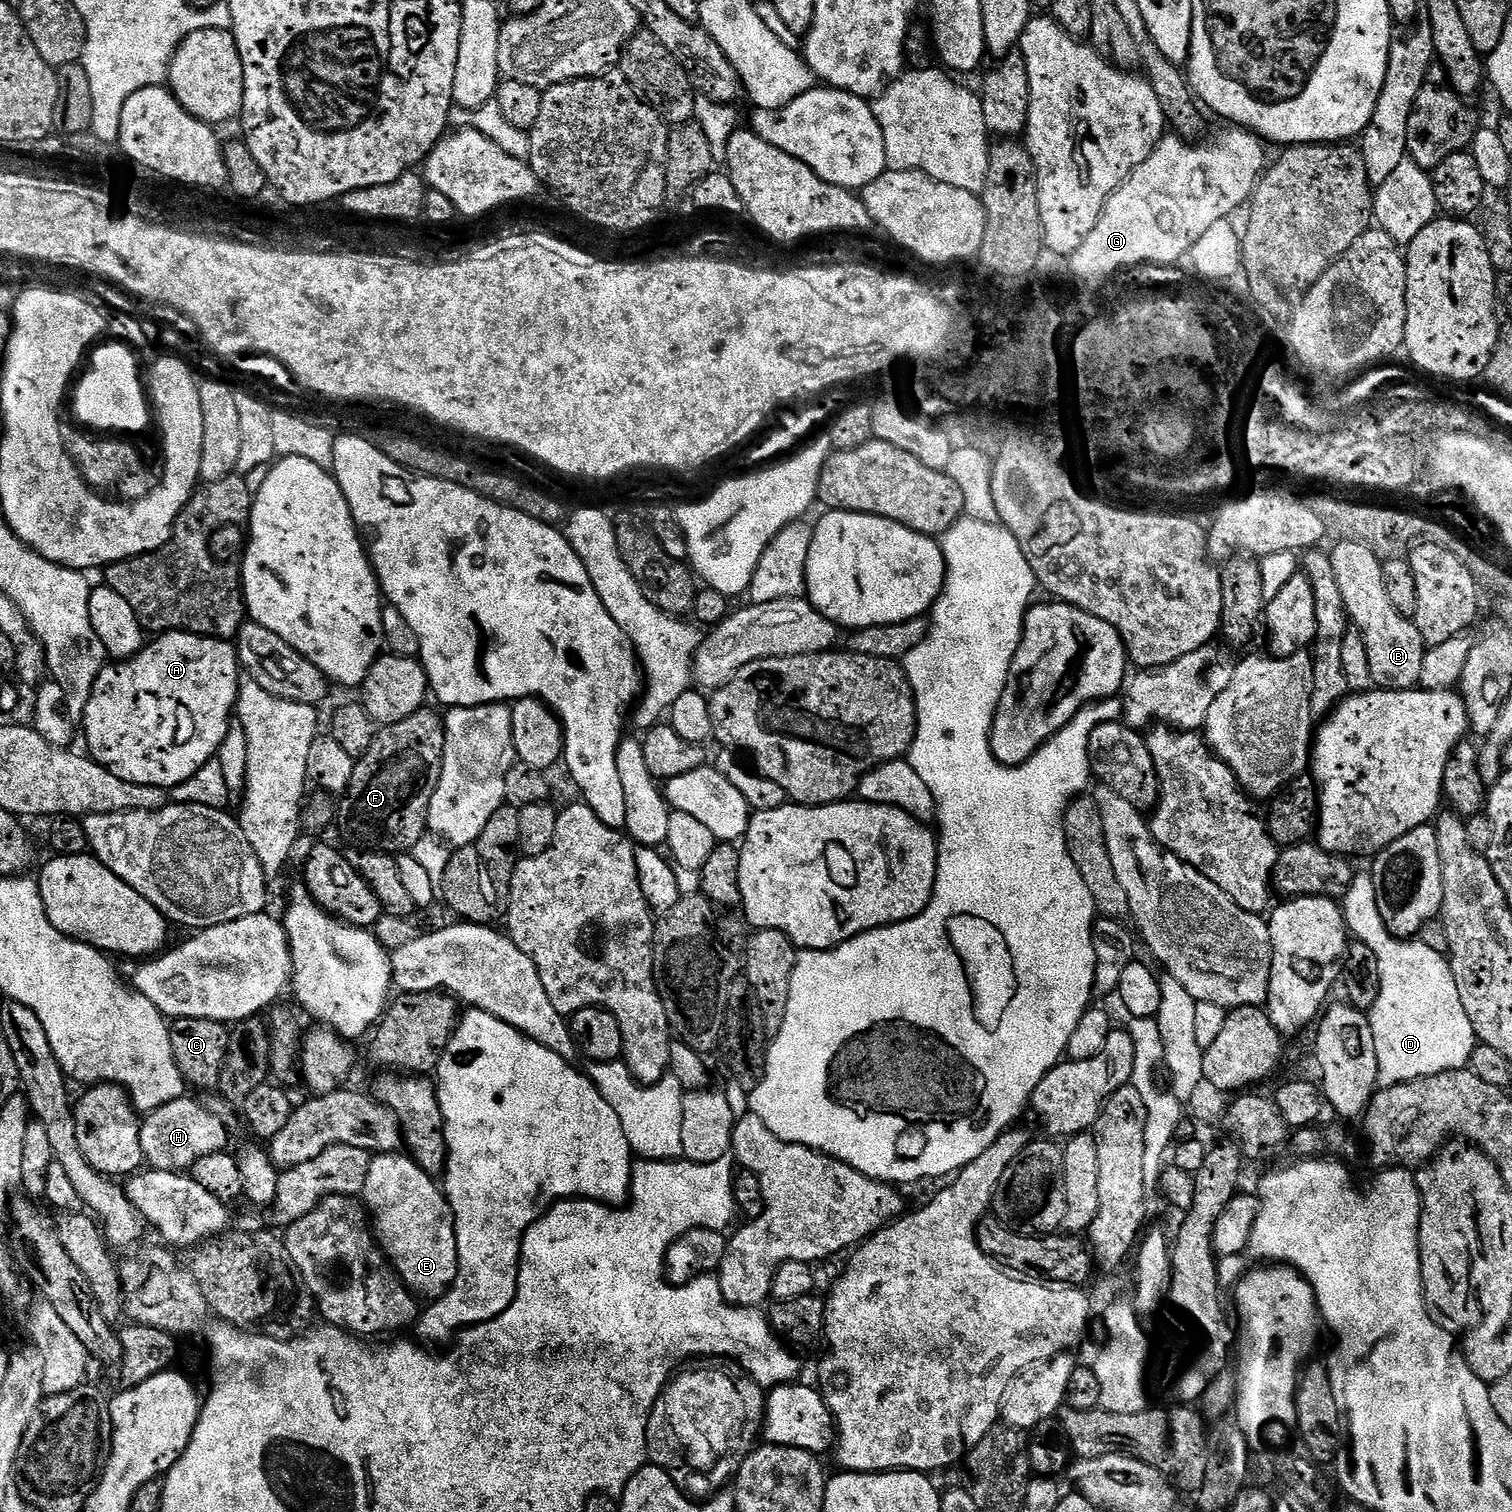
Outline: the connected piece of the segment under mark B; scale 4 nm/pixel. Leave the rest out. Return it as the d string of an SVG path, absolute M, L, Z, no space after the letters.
M1341 539L1339 543L1330 552L1334 578L1338 594L1342 594L1347 619L1365 640L1373 685L1390 692L1417 687L1422 678L1422 662L1426 651L1422 634L1418 634L1418 626L1409 617L1394 610L1386 594L1386 582L1382 582L1382 561L1374 554L1374 550L1357 540Z

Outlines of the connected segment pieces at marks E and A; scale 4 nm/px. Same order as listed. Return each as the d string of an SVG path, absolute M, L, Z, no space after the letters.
M394 1152L373 1155L370 1162L370 1170L366 1170L366 1186L362 1193L362 1204L366 1209L367 1215L370 1217L370 1227L380 1251L384 1253L388 1263L392 1265L392 1271L399 1276L405 1288L420 1298L423 1298L423 1296L435 1298L442 1295L451 1286L458 1274L458 1250L456 1249L456 1223L452 1217L452 1208L448 1205L447 1195L442 1191L441 1185L437 1183L434 1177L426 1170L422 1170L415 1160L412 1159L411 1155Z
M166 632L157 635L153 640L156 640L153 644L152 641L145 643L136 656L131 656L128 660L109 663L100 671L94 682L90 702L86 702L82 727L84 727L84 736L88 739L89 750L87 749L87 751L90 753L91 759L101 764L106 770L110 770L110 774L114 774L126 782L134 782L142 786L158 786L165 790L171 790L178 787L180 783L186 782L192 775L197 774L198 770L205 766L209 759L219 753L222 742L228 733L228 725L233 723L234 720L236 699L240 693L242 669L240 658L236 654L235 643L227 640L215 640L213 636L199 636L189 632Z

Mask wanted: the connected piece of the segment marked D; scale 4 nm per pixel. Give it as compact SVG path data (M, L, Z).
M1357 871L1350 890L1342 897L1344 922L1355 939L1361 940L1378 958L1380 993L1368 1021L1378 1054L1378 1084L1389 1088L1434 1074L1467 1068L1477 1038L1470 1017L1458 998L1451 963L1443 951L1423 944L1423 939L1398 940L1388 933L1378 914L1378 898L1371 871Z

